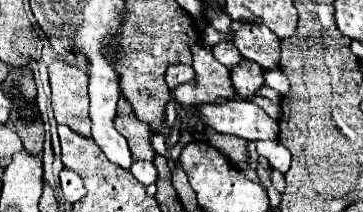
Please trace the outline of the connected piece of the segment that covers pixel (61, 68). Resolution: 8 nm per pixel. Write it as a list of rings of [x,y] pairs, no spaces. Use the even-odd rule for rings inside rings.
[[[54,62],[48,68],[52,86],[52,110],[58,124],[68,126],[80,136],[90,136],[90,116],[88,116],[88,74],[76,66],[64,62]]]

